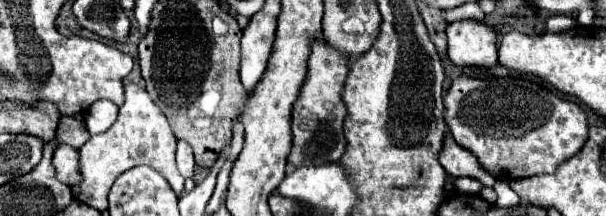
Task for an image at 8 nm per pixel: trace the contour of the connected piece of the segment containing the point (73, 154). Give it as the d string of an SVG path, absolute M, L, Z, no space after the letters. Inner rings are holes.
M59 146L53 154L53 166L57 172L57 178L67 186L77 186L81 180L79 170L79 150L71 146Z

